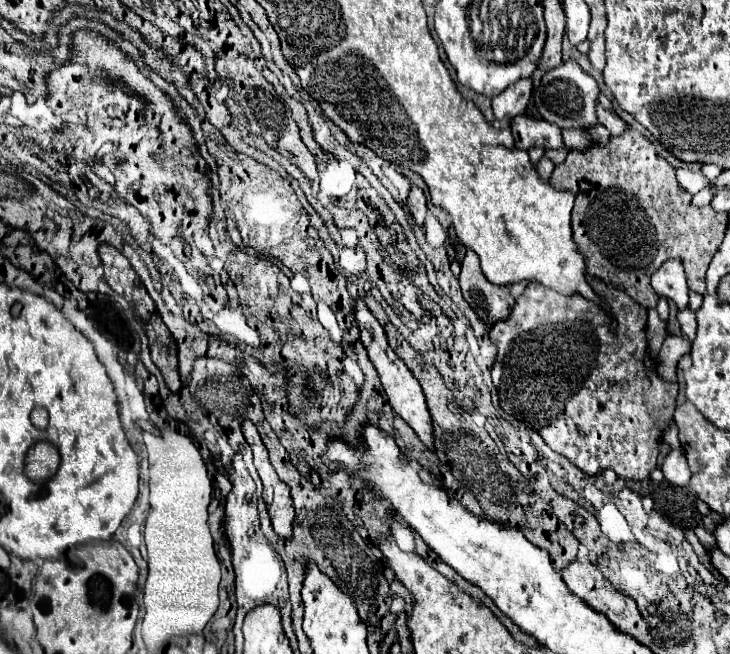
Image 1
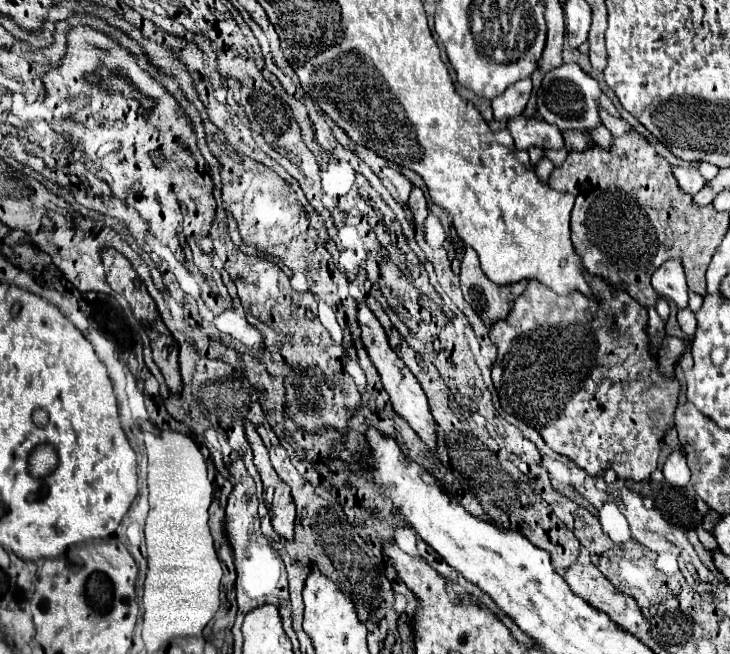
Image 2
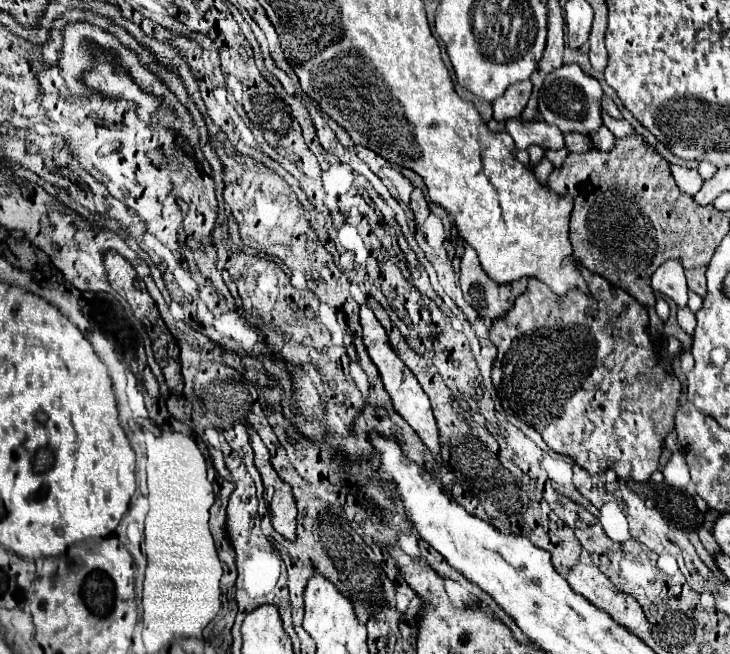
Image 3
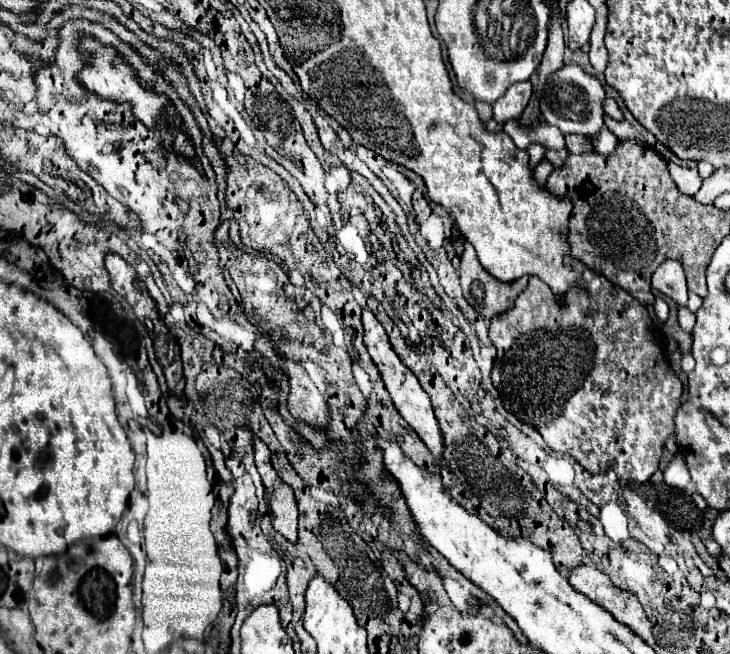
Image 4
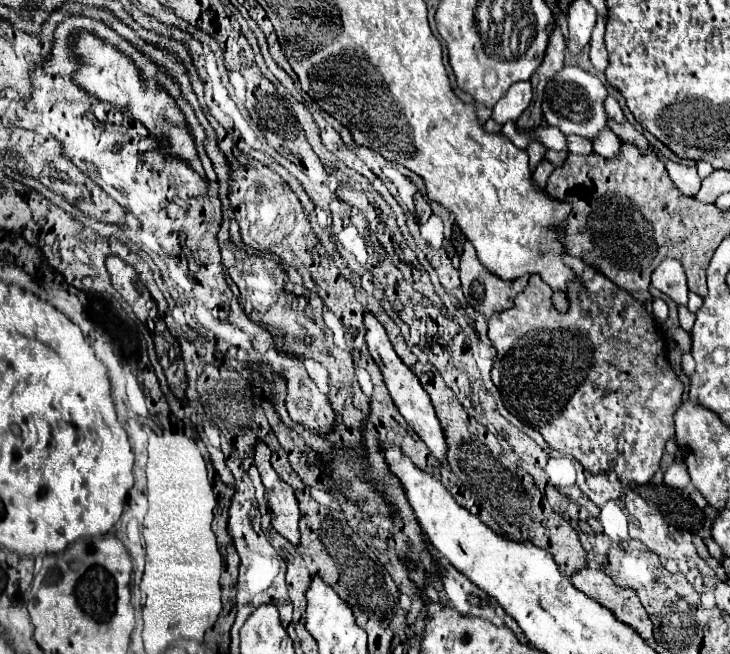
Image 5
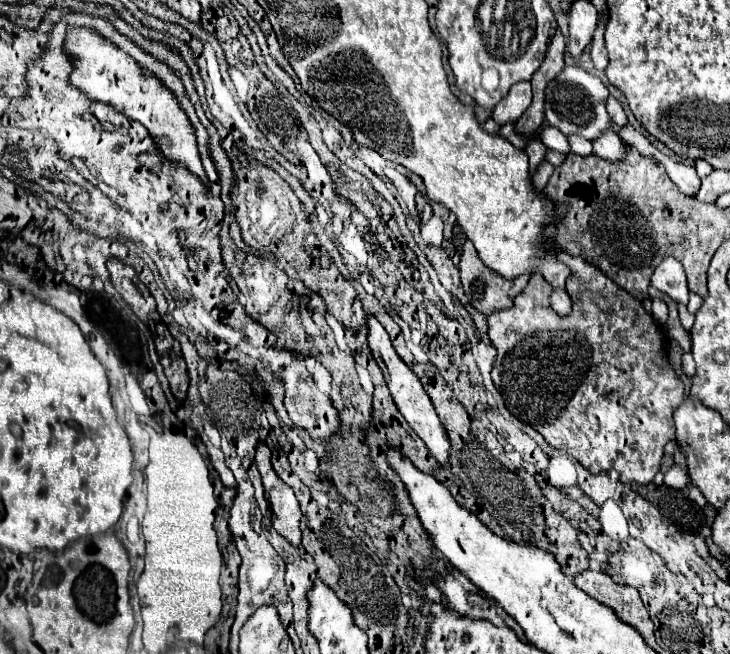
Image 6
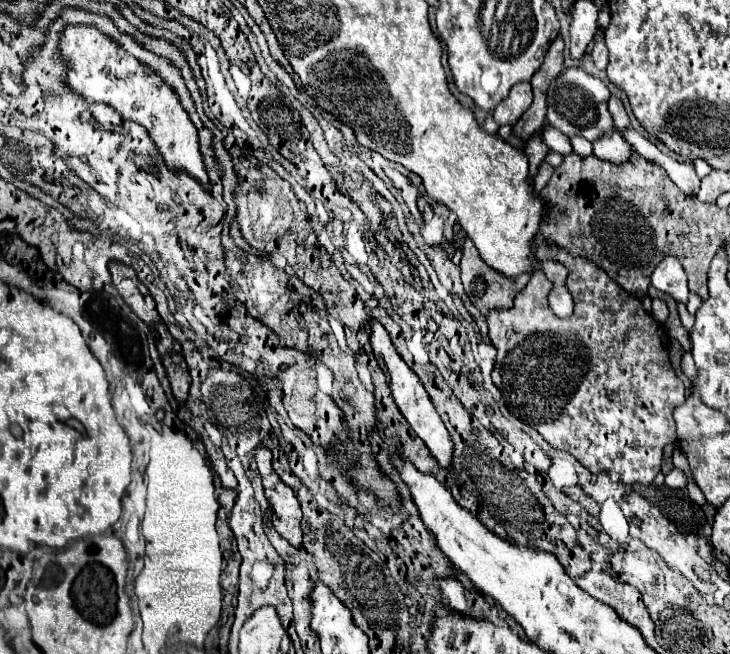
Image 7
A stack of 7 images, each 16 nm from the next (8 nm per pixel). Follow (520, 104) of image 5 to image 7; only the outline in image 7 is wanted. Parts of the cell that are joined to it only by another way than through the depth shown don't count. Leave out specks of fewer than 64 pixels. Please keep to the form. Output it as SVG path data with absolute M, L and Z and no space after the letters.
M530 82L516 84L516 86L512 86L512 92L508 94L508 98L504 98L496 106L494 120L500 126L504 126L504 124L514 126L520 120L520 116L528 110L530 104L532 104L532 88L530 88Z

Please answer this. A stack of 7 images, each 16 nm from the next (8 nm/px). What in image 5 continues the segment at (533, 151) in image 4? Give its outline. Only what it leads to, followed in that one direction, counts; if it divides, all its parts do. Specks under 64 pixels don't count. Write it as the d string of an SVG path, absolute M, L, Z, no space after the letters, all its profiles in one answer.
M532 140L532 142L528 144L526 152L528 152L528 156L530 156L530 170L534 172L534 170L536 170L536 166L544 160L546 146L544 146L544 144L540 144L540 142L536 142L536 140Z

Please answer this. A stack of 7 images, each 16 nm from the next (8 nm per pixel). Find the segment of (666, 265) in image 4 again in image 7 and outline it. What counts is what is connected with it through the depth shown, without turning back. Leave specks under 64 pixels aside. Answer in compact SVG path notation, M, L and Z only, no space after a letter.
M666 256L656 270L652 272L652 286L660 292L674 296L680 302L688 302L688 284L686 274L676 256Z

